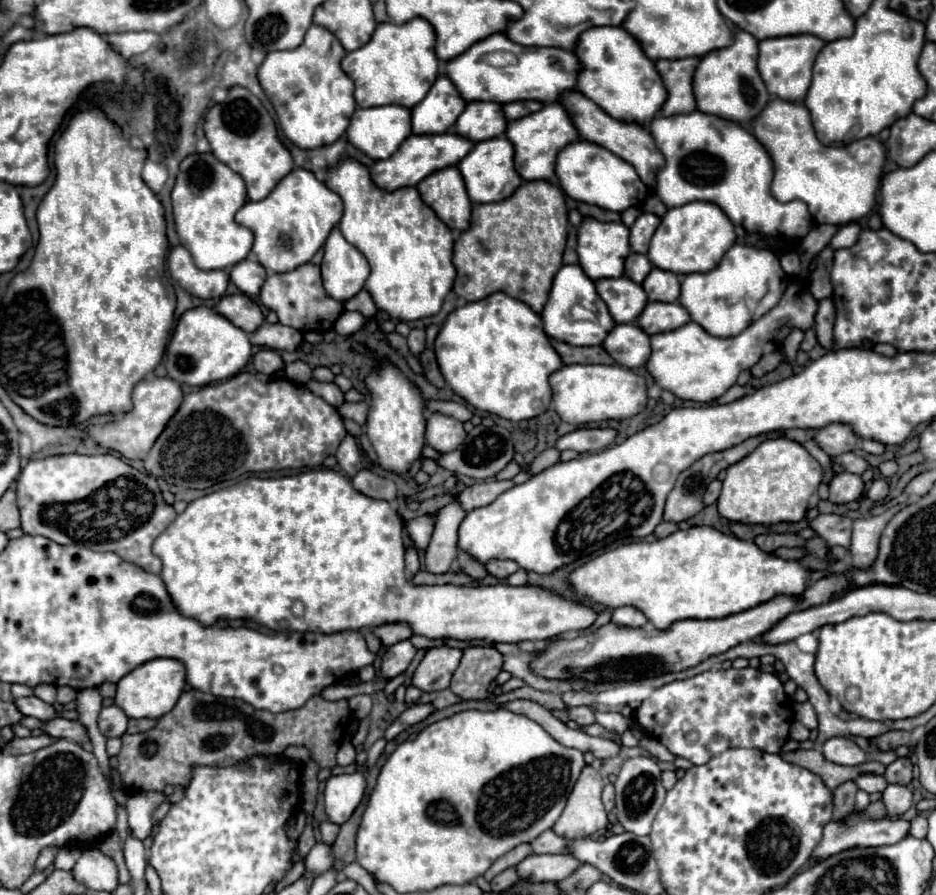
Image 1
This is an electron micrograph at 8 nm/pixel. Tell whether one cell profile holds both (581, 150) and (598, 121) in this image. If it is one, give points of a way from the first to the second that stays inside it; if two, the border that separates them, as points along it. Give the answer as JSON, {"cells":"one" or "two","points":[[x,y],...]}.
{"cells":"two","points":[[581,140],[597,143],[620,157],[620,159],[626,160],[626,163],[630,163],[637,171],[642,183],[645,183],[651,190]]}

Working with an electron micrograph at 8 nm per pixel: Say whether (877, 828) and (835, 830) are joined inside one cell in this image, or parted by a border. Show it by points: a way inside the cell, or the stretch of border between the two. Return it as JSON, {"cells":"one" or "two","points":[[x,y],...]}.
{"cells":"one","points":[[856,829]]}

